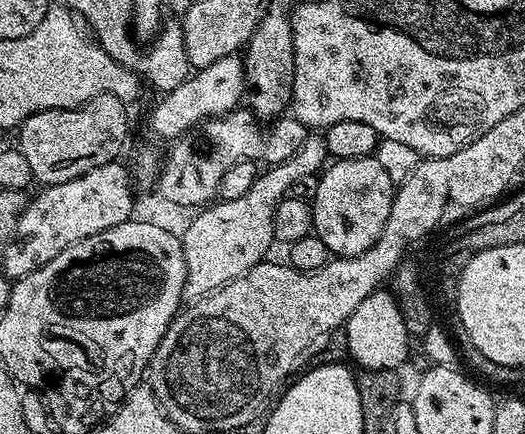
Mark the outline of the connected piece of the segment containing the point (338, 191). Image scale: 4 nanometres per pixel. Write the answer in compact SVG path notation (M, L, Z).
M377 158L339 159L331 162L321 172L316 189L316 197L312 200L314 208L313 234L328 245L331 256L345 257L364 253L378 240L380 233L384 233L384 221L388 221L388 209L392 209L396 185L384 173L384 165L380 165Z

